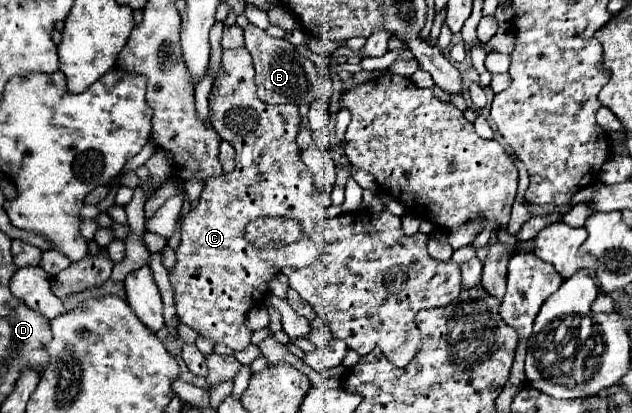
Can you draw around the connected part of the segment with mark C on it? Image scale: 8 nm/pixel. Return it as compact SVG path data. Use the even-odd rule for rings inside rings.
M246 48L222 50L220 70L216 74L210 100L210 122L220 134L222 140L230 142L236 150L236 168L220 178L208 180L206 188L200 194L200 202L196 210L190 210L182 220L182 242L176 250L176 268L170 272L170 282L176 292L176 310L178 318L196 330L202 336L214 340L214 344L226 344L232 350L244 350L250 344L252 332L244 326L246 312L264 300L264 292L268 290L268 282L286 266L302 268L310 266L320 256L320 246L314 244L312 232L318 220L324 218L326 206L322 202L320 192L314 186L312 172L300 160L300 148L296 144L296 136L300 132L300 116L298 106L270 106L256 96L254 86L254 66L250 52ZM258 216L292 216L302 222L304 236L282 250L258 250L244 240L244 228L250 220Z

